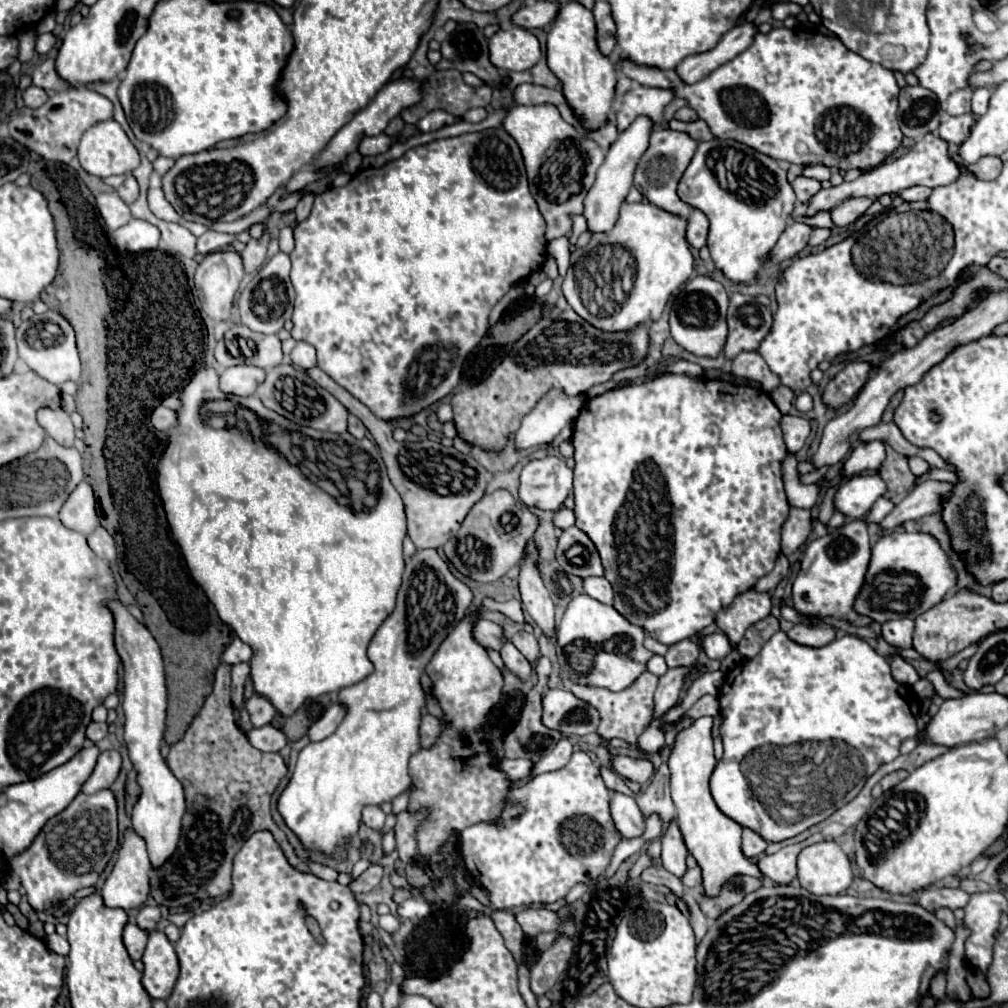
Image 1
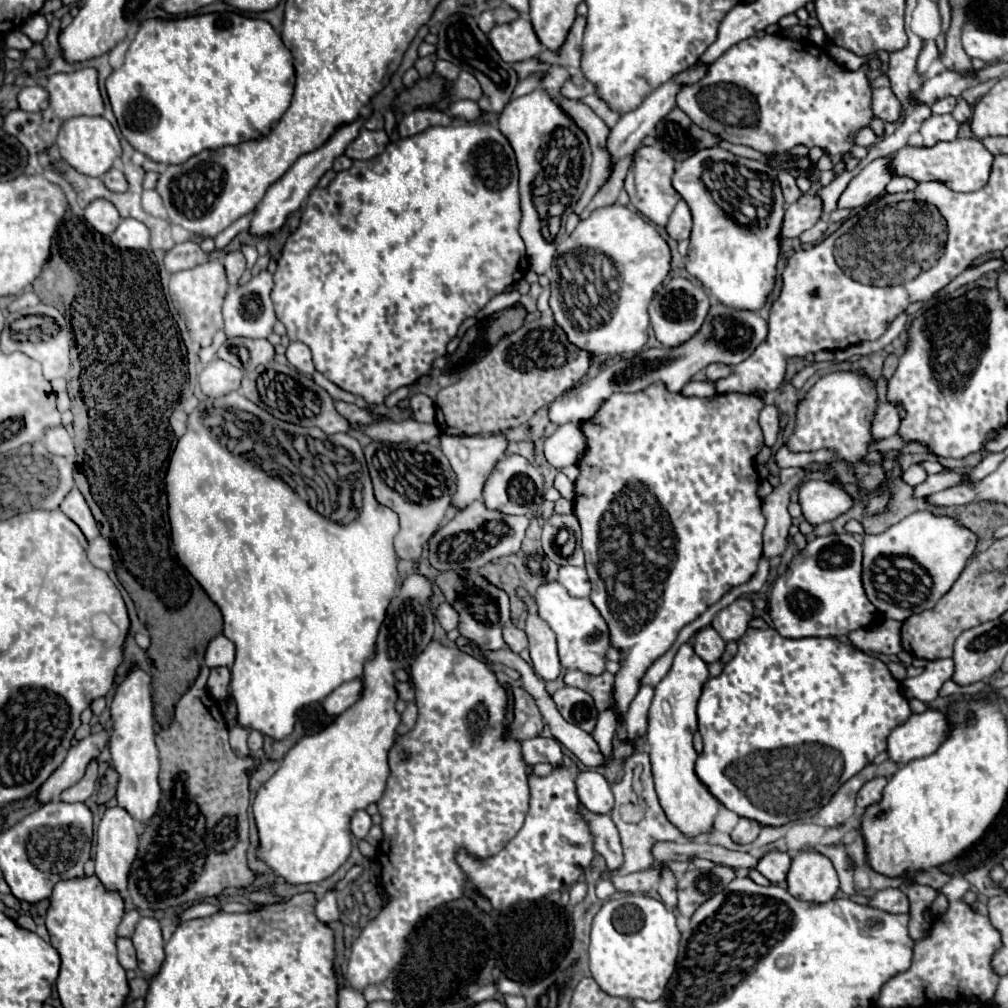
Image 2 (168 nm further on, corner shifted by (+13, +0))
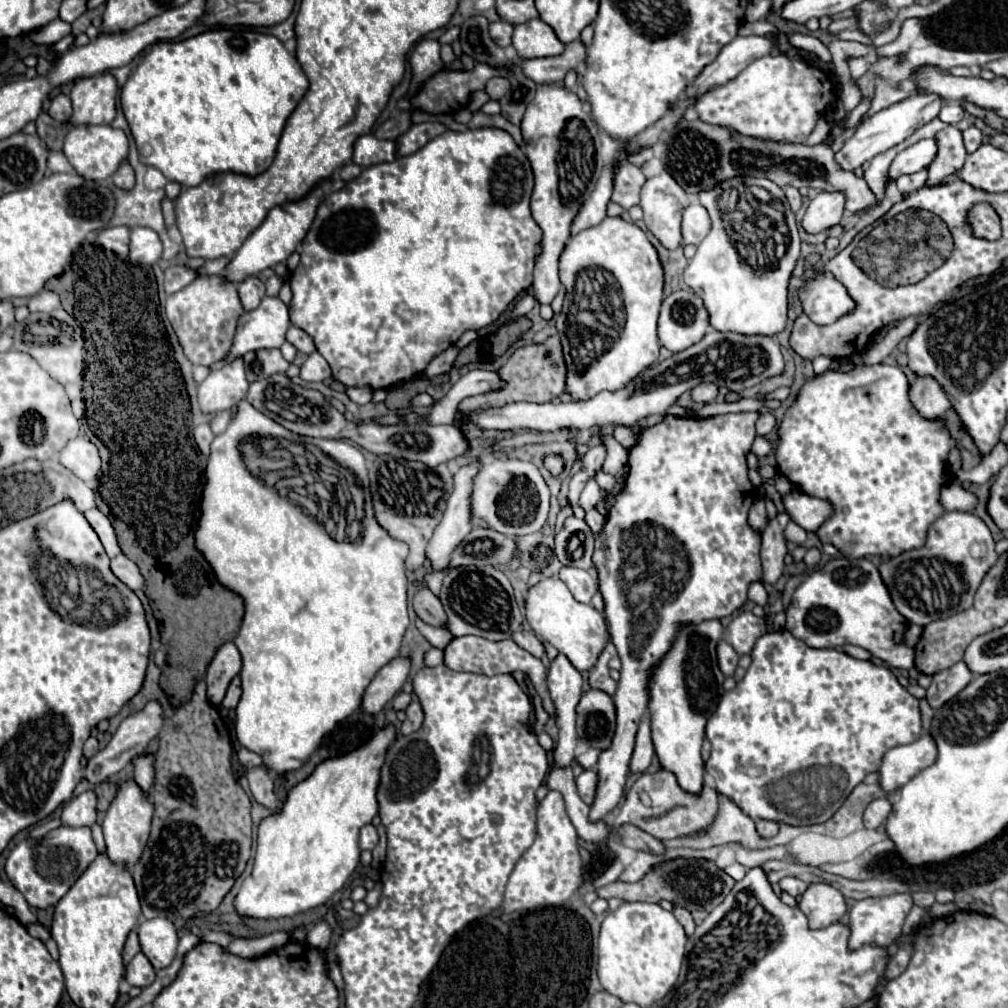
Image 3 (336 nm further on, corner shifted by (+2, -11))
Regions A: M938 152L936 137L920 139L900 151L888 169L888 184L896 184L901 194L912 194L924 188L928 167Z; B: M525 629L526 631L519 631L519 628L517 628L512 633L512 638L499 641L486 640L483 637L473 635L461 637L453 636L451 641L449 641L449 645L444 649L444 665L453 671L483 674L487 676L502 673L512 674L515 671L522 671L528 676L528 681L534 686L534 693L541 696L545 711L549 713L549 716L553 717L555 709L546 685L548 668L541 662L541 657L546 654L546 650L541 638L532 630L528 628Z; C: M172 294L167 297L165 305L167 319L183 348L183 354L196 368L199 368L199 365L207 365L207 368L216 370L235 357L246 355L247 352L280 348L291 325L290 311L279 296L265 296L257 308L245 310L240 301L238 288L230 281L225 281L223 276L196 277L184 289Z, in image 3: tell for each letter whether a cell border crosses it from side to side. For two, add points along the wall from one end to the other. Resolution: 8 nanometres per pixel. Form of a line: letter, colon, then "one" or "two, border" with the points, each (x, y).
A: two, border (927, 168), (924, 167), (915, 172), (902, 174), (895, 181), (896, 183)
B: two, border (512, 637), (521, 647), (540, 658)
C: two, border (245, 311), (237, 319), (233, 340), (227, 356), (218, 360), (210, 368)

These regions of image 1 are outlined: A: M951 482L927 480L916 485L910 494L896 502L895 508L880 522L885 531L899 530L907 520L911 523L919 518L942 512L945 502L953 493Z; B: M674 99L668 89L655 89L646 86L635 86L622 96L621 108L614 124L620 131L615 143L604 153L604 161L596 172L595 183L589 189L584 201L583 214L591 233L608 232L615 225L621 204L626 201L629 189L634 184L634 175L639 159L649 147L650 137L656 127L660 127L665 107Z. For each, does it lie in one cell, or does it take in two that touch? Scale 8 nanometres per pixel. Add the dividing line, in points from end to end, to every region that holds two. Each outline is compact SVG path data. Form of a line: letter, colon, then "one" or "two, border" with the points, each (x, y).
A: one
B: two, border (655, 127), (652, 121), (642, 114), (620, 131)

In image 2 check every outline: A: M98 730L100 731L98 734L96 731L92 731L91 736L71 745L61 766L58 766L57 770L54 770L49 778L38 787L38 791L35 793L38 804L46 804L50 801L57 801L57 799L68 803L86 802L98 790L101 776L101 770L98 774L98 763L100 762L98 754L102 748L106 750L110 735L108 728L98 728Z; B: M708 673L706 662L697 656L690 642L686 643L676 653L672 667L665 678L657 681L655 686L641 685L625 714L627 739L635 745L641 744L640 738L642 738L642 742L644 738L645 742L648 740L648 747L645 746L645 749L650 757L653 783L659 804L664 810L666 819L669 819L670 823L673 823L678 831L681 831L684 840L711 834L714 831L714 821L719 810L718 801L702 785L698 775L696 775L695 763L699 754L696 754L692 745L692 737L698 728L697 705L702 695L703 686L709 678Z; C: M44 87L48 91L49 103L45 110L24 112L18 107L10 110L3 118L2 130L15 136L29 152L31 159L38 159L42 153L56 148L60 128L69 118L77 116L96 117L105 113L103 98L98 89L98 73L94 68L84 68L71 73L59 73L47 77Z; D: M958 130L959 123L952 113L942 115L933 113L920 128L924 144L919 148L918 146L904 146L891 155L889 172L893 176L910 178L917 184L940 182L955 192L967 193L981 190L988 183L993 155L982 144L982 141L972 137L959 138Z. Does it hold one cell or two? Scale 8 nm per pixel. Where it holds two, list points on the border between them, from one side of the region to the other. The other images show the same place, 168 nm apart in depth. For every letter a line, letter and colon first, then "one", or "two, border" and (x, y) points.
A: two, border (97, 759), (93, 759), (86, 766), (79, 780), (67, 787), (59, 795), (60, 798)
B: two, border (654, 686), (653, 698), (649, 705), (645, 738)
C: one
D: two, border (957, 137), (950, 140), (937, 141), (933, 145), (923, 145)

